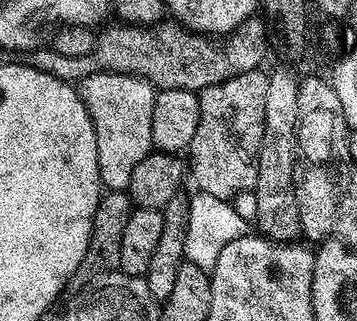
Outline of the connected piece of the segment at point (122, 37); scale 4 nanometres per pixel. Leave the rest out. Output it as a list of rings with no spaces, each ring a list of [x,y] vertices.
[[[260,18],[239,24],[235,32],[227,37],[228,45],[225,48],[211,44],[207,35],[197,34],[179,22],[168,23],[142,28],[120,22],[115,25],[117,28],[108,28],[102,34],[100,32],[88,54],[71,57],[56,52],[52,46],[37,46],[25,51],[22,60],[31,68],[69,82],[85,80],[90,78],[90,74],[109,72],[137,76],[157,90],[190,90],[199,94],[203,88],[218,86],[218,82],[226,82],[238,74],[257,71],[268,52],[270,28]]]

